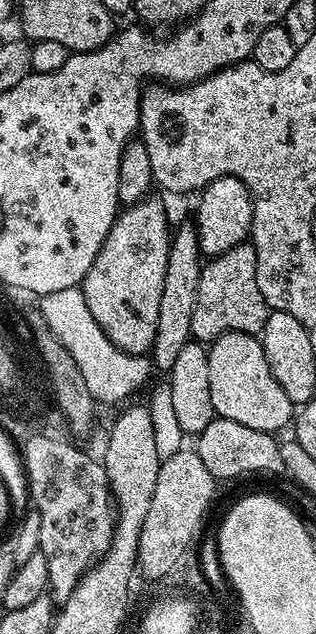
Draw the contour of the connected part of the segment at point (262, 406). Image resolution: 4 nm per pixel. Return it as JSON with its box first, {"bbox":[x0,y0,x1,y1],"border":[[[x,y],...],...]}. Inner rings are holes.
{"bbox":[208,332,294,433],"border":[[[224,332],[211,341],[208,353],[208,373],[210,374],[210,402],[212,411],[221,420],[233,420],[242,426],[250,426],[250,430],[279,433],[284,423],[291,421],[294,416],[294,405],[286,398],[286,390],[278,386],[270,366],[266,362],[264,345],[255,335],[246,332]]]}

